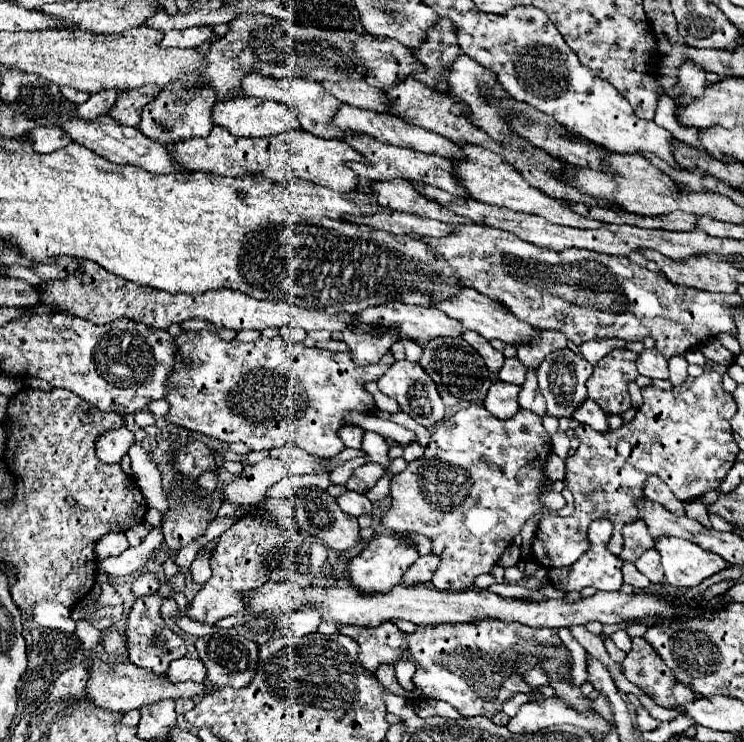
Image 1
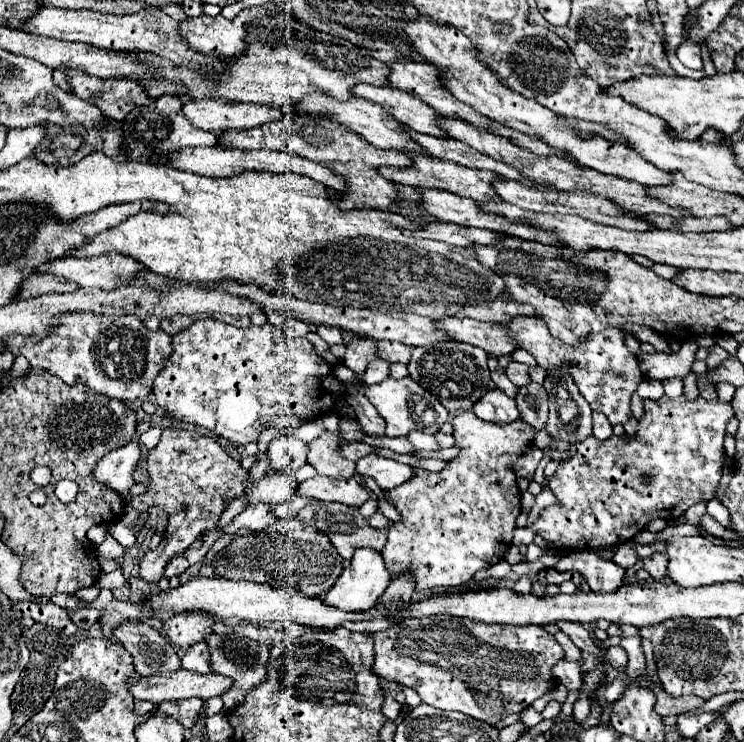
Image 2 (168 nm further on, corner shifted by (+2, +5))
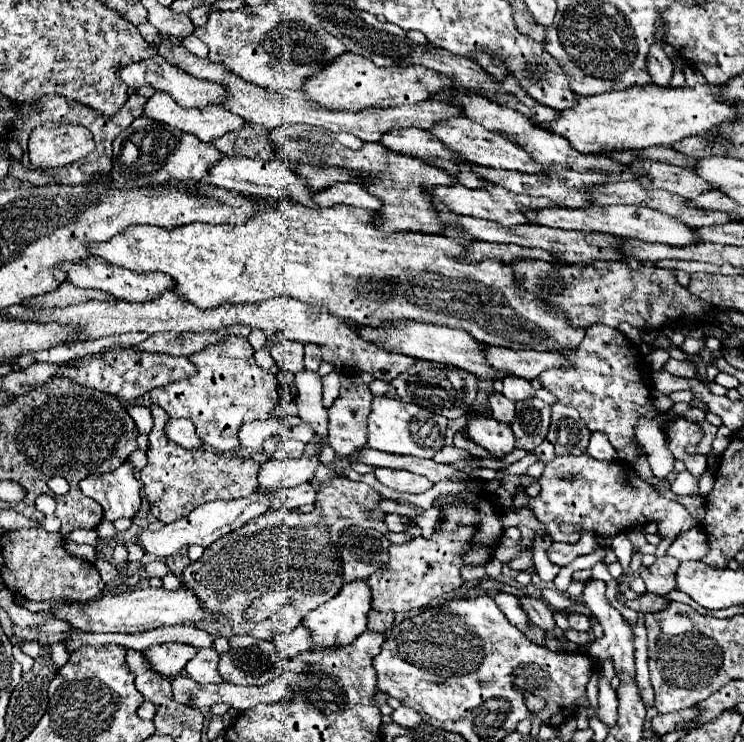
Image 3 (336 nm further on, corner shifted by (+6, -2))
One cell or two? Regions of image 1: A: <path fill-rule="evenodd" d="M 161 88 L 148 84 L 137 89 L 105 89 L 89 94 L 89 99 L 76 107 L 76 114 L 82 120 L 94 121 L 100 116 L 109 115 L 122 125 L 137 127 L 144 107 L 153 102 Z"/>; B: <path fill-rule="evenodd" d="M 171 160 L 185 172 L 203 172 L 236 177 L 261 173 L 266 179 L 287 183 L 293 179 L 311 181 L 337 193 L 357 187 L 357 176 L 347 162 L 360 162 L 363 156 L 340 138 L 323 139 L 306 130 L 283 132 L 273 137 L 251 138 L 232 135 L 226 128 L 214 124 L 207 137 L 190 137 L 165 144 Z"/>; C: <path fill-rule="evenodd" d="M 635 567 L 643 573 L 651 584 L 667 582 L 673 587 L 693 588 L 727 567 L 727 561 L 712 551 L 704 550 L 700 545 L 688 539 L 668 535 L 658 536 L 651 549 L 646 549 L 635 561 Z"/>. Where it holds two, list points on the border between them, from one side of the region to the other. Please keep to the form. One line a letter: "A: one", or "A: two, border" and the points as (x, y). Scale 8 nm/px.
A: two, border (123, 90), (108, 111), (109, 114)
B: one
C: two, border (653, 547), (660, 557), (664, 581)

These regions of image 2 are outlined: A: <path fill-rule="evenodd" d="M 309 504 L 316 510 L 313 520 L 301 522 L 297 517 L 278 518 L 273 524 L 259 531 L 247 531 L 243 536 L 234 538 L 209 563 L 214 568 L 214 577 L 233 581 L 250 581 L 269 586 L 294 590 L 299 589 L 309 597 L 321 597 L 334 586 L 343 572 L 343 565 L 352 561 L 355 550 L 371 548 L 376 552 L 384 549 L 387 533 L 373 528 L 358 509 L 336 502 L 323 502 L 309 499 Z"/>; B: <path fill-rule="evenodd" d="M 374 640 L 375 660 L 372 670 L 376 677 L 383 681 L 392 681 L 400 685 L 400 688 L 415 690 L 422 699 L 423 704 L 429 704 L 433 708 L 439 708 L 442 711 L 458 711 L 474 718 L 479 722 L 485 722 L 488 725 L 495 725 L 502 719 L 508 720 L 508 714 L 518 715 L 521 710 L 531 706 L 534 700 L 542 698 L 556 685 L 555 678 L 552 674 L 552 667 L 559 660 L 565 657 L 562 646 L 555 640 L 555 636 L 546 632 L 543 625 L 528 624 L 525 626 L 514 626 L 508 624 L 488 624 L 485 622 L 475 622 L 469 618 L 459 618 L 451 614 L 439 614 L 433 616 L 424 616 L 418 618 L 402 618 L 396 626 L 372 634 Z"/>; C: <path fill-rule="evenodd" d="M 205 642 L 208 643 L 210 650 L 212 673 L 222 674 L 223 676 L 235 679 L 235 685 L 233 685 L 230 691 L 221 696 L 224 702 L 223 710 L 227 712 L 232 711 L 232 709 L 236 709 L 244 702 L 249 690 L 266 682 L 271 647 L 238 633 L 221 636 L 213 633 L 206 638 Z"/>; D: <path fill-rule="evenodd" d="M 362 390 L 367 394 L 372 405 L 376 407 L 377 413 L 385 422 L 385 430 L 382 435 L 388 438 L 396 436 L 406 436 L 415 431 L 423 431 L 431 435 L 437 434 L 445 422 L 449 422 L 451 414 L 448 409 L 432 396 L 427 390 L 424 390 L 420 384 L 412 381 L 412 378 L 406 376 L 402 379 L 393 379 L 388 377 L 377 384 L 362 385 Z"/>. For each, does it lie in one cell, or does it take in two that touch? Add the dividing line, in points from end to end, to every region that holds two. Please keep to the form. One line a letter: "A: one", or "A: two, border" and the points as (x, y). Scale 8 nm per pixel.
A: two, border (313, 519), (330, 541), (345, 562)
B: one
C: one
D: one

